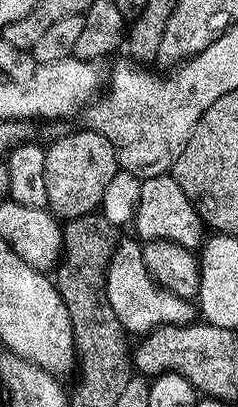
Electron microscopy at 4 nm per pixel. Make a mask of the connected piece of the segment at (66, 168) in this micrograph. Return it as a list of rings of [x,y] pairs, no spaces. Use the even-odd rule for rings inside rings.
[[[79,129],[73,135],[64,135],[46,147],[47,210],[57,219],[67,221],[91,215],[99,208],[106,185],[114,181],[118,164],[116,151],[96,131]]]

